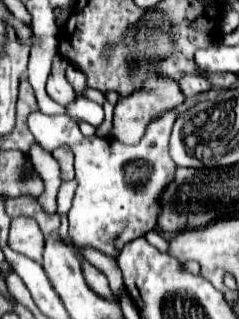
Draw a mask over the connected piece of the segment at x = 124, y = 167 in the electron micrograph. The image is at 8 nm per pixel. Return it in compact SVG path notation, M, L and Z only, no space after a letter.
M196 95L196 99L184 99L178 107L158 113L148 125L140 143L126 145L118 139L108 137L84 137L78 125L68 115L44 115L34 111L28 117L28 129L38 141L38 145L52 153L58 147L70 147L74 153L76 167L76 193L72 199L72 209L68 213L70 237L80 249L96 249L112 259L118 257L118 251L132 239L144 237L148 231L156 229L158 217L158 195L174 177L174 161L168 153L168 137L174 125L174 119L186 109L194 107L208 95Z

